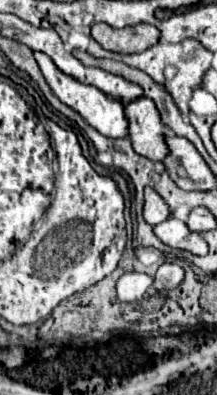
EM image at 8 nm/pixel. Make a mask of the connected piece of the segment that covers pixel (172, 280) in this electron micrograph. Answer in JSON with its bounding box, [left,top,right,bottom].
[154,262,184,292]

